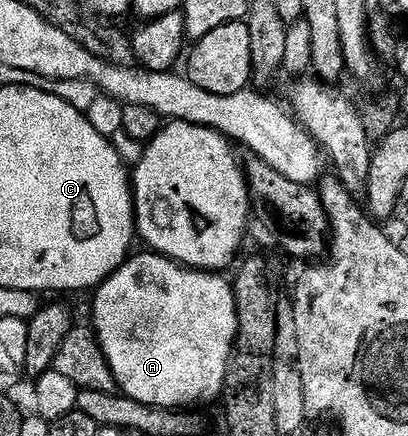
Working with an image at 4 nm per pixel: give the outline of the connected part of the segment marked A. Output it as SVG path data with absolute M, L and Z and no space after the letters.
M132 254L94 292L93 330L103 346L118 390L128 399L154 407L191 409L199 405L195 403L211 403L224 394L227 370L235 354L235 338L239 336L232 280L223 273L185 267L164 255L146 254Z

